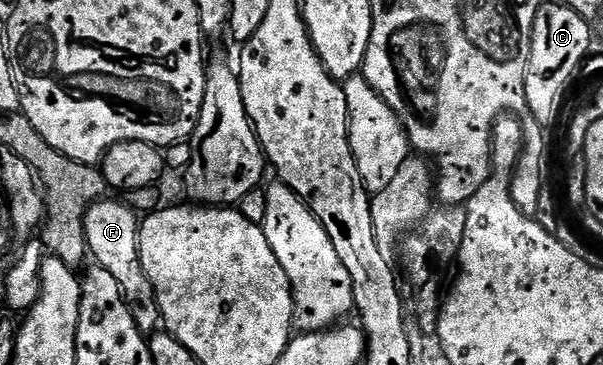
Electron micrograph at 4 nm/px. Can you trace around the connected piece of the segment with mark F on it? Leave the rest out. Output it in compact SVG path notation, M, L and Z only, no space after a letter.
M104 199L96 201L89 207L85 215L85 239L90 256L94 264L99 265L117 283L123 292L123 298L129 305L129 315L133 315L133 323L145 335L150 335L160 328L159 304L155 298L153 283L149 283L149 275L141 267L141 255L139 254L139 226L140 218L135 218L135 213L127 205L119 201Z

